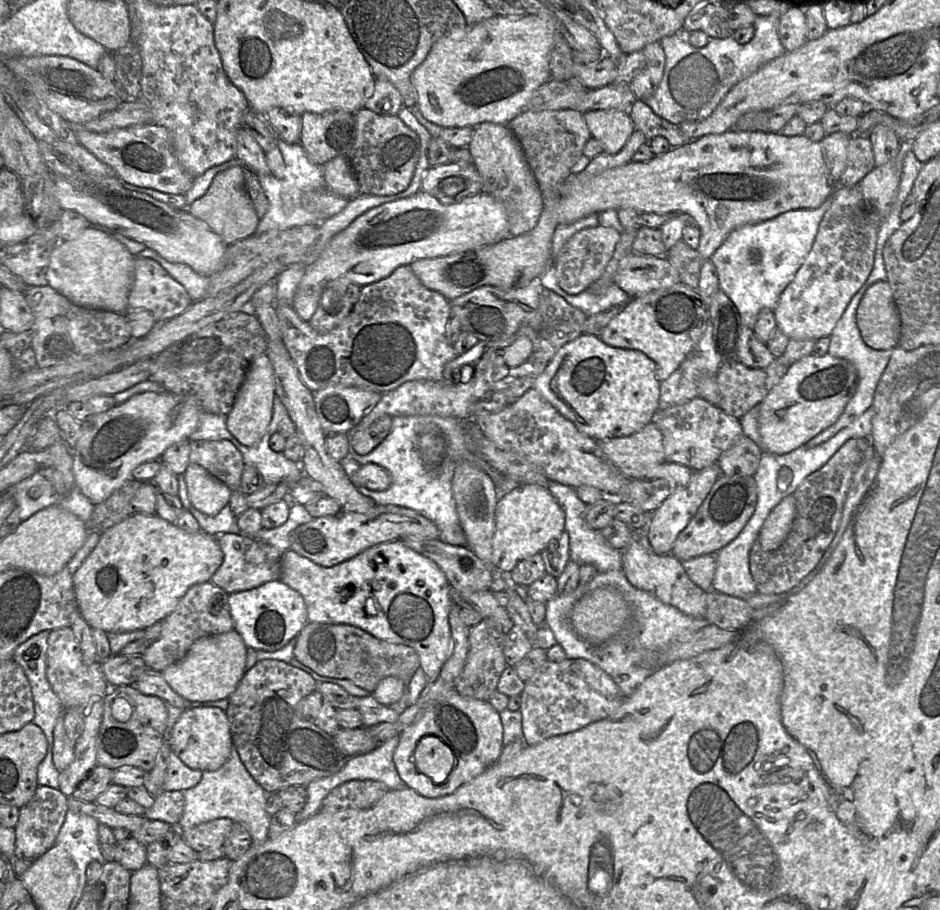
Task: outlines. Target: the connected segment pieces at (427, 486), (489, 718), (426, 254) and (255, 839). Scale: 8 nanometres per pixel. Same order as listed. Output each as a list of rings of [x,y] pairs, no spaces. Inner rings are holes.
[[[418,415],[392,417],[390,433],[372,452],[366,455],[359,455],[352,449],[350,451],[353,459],[345,457],[340,462],[348,477],[361,466],[369,463],[385,468],[391,476],[391,484],[387,489],[376,491],[366,487],[358,487],[359,493],[373,499],[376,504],[396,505],[418,512],[436,524],[439,530],[438,539],[450,545],[467,545],[467,538],[460,524],[452,493],[452,479],[457,464],[461,461],[470,462],[489,475],[496,486],[503,480],[503,475],[491,467],[475,451],[475,447],[468,438],[462,421],[455,417]],[[426,432],[439,432],[446,444],[445,457],[442,463],[434,469],[426,467],[417,450],[417,438]]]
[[[454,689],[433,703],[416,723],[401,732],[393,761],[407,787],[426,798],[437,798],[452,794],[462,785],[481,775],[497,762],[503,747],[503,725],[499,712],[489,701],[462,696]],[[427,735],[440,738],[454,754],[453,770],[443,786],[432,785],[414,765],[415,748]]]
[[[419,190],[417,193],[415,193],[410,197],[384,203],[366,211],[365,213],[358,216],[348,227],[346,227],[344,230],[336,234],[326,245],[326,247],[323,249],[323,251],[320,253],[317,259],[313,263],[306,266],[305,274],[298,286],[297,292],[292,300],[291,306],[303,321],[310,322],[313,314],[317,309],[322,292],[330,282],[345,281],[363,287],[365,285],[372,284],[374,282],[387,278],[396,268],[404,265],[410,265],[412,262],[416,260],[423,259],[423,258],[440,257],[440,256],[445,256],[445,255],[463,252],[467,250],[478,249],[478,248],[494,245],[509,237],[514,237],[514,236],[511,236],[510,233],[510,226],[509,226],[507,212],[504,206],[493,196],[482,191],[480,193],[477,193],[476,195],[465,197],[457,203],[446,205],[441,203],[439,200],[437,200],[435,197],[431,196],[427,192]]]
[[[233,746],[230,757],[219,769],[202,771],[200,782],[192,788],[181,790],[185,799],[184,811],[179,821],[183,831],[201,823],[219,818],[229,818],[243,824],[252,837],[252,845],[260,845],[268,839],[271,815],[266,811],[270,793],[258,784],[246,769]]]

